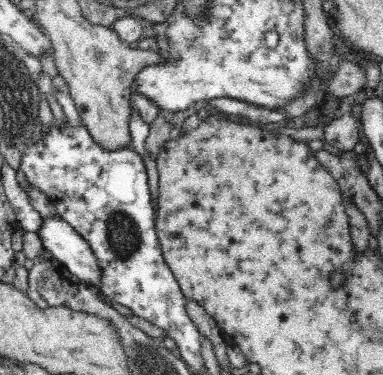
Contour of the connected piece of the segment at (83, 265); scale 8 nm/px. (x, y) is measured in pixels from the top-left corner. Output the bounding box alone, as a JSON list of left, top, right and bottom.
[35,214,100,285]

